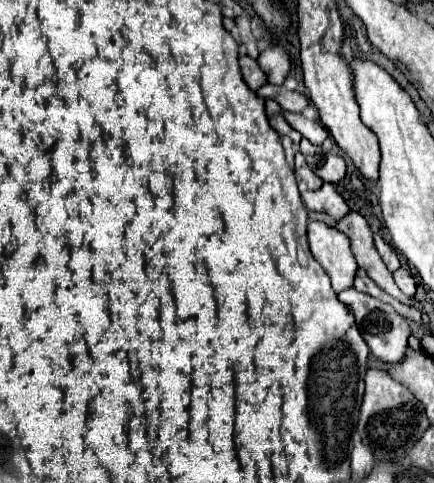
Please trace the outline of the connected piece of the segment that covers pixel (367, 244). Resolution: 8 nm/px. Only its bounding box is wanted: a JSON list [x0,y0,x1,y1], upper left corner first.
[336,212,416,306]

